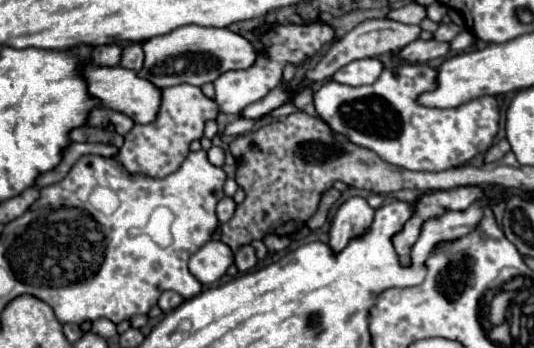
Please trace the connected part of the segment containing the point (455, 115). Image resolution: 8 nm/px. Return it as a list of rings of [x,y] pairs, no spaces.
[[[404,63],[398,67],[388,67],[382,71],[376,83],[372,85],[342,85],[336,81],[322,83],[320,91],[314,93],[314,107],[318,115],[330,125],[332,131],[346,135],[352,143],[364,145],[366,149],[372,149],[380,159],[402,167],[410,171],[444,171],[452,167],[460,167],[480,153],[484,153],[494,137],[498,135],[500,127],[500,109],[496,97],[484,95],[478,99],[472,99],[464,105],[458,105],[454,109],[438,109],[438,107],[424,107],[418,103],[418,97],[422,93],[434,91],[438,87],[438,69],[426,65],[426,63]]]

